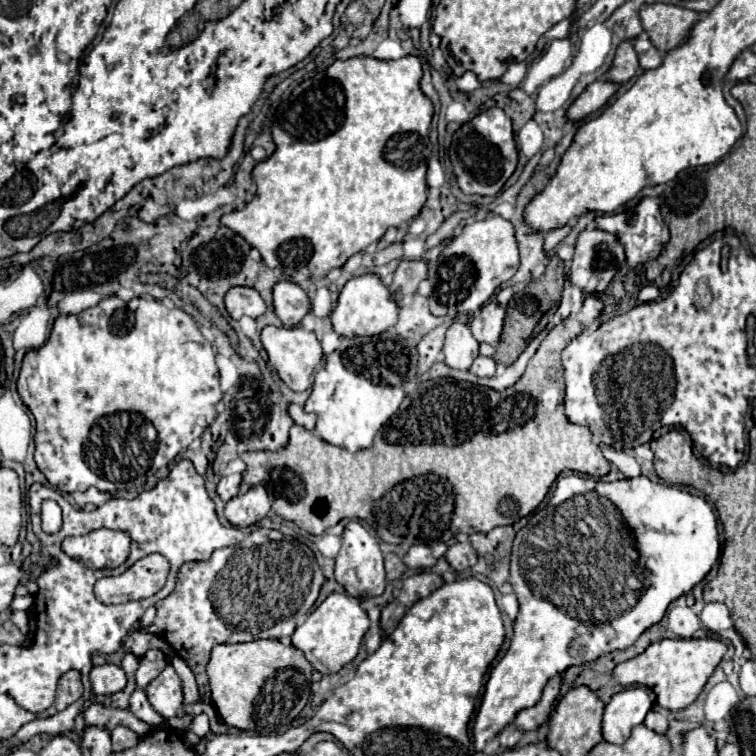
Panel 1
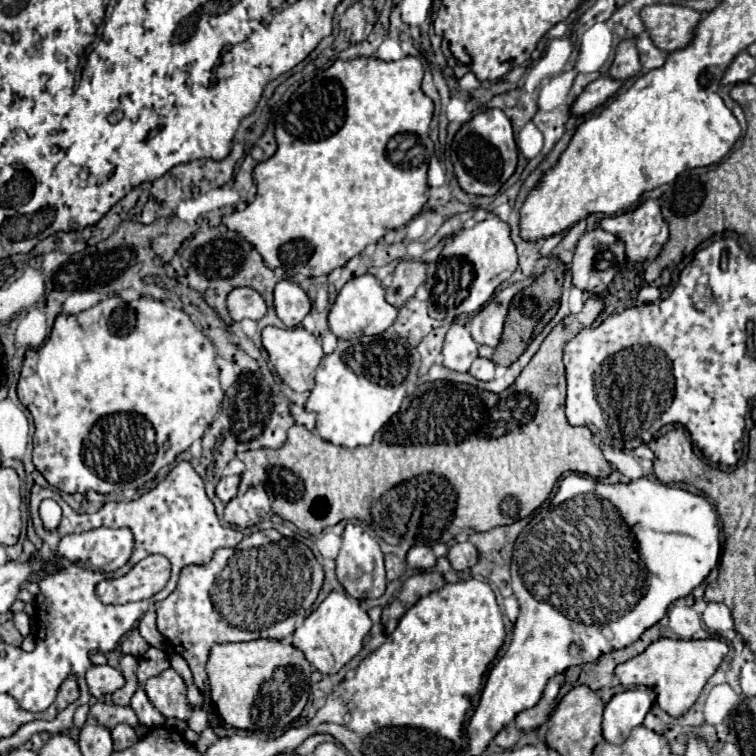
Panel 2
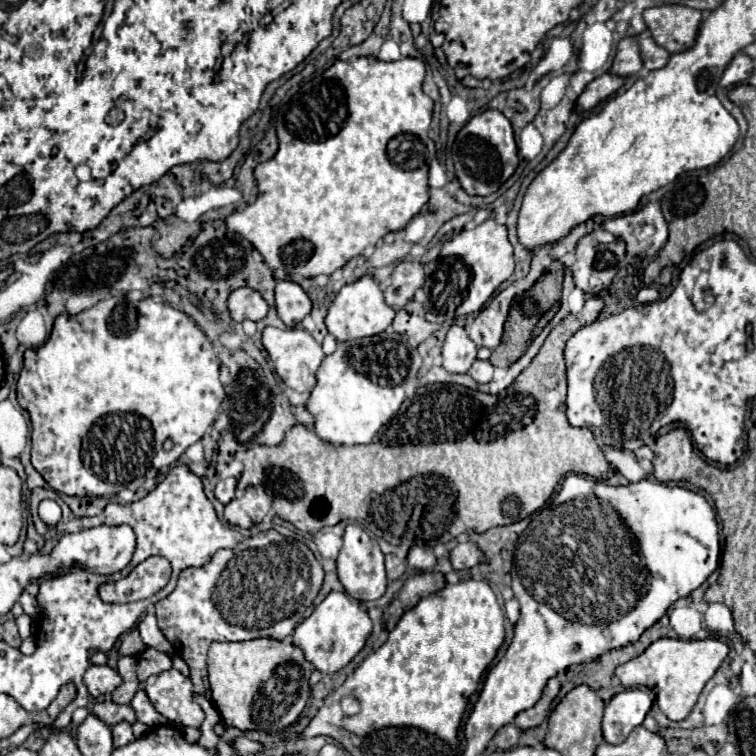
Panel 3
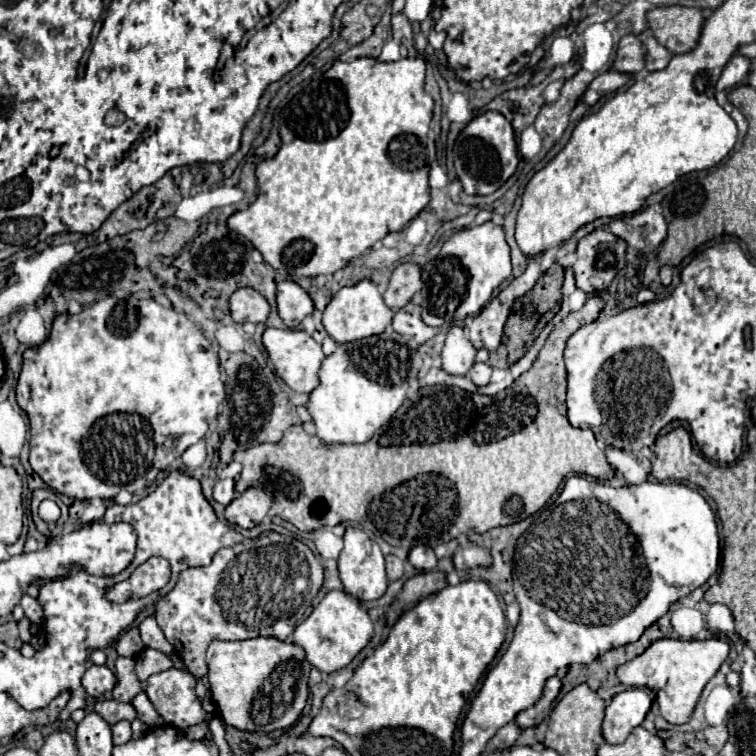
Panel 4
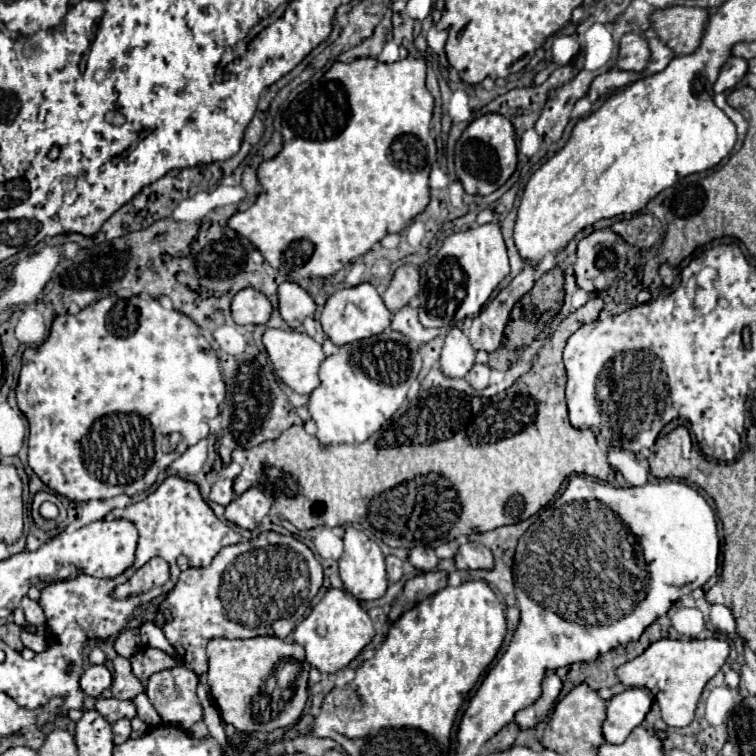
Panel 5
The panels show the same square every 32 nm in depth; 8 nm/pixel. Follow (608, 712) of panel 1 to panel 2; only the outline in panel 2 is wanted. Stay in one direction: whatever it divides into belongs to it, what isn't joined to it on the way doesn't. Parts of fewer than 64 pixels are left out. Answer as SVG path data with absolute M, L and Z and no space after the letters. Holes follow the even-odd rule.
M632 688L614 694L603 712L602 734L610 744L622 744L630 730L644 722L644 716L652 708L654 701L648 690Z

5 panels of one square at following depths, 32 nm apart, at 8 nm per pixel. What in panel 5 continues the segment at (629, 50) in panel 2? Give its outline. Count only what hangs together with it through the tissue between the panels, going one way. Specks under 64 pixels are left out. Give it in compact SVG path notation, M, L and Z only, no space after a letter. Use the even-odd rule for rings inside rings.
M638 32L624 34L620 40L620 52L616 66L618 70L630 70L630 72L642 72L648 66L648 44Z

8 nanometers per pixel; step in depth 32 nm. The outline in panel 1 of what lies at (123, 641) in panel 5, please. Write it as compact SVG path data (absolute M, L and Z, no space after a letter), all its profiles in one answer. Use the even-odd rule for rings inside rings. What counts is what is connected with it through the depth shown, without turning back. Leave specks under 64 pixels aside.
M134 630L134 632L126 638L126 642L124 642L124 650L134 652L136 656L142 656L148 648L150 648L150 644L148 644L148 636L142 634L142 632L138 632L138 630Z

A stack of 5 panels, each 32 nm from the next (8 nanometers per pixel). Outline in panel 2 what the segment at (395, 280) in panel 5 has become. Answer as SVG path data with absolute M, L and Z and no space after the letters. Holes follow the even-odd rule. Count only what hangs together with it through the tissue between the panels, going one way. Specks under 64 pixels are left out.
M400 260L388 286L388 302L400 308L406 298L414 296L416 288L426 280L426 264L418 260Z

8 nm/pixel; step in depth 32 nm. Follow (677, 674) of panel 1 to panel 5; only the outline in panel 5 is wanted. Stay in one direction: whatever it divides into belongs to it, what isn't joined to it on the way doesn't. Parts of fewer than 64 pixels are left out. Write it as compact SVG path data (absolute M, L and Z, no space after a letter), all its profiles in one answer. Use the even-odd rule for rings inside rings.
M706 638L706 640L658 640L646 648L644 654L638 658L622 664L618 668L618 678L628 688L648 688L654 696L658 692L658 706L662 718L668 726L688 726L694 718L696 704L706 682L716 676L730 654L730 646L726 640L720 638Z

